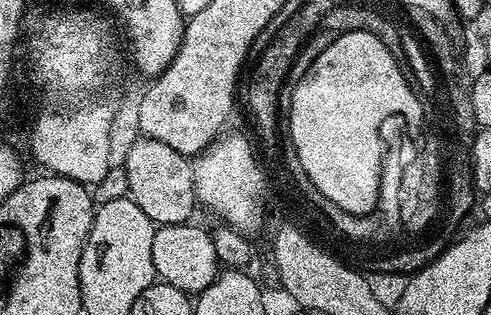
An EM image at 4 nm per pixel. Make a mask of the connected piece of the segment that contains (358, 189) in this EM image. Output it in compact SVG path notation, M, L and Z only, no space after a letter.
M340 32L333 46L321 50L321 58L309 66L309 74L305 74L293 90L289 144L295 148L297 158L313 186L349 214L367 218L371 216L371 211L375 212L379 207L379 199L375 196L373 131L375 124L380 125L382 116L387 112L414 113L421 96L415 90L407 93L411 86L401 74L397 57L391 53L389 46L385 46L385 42L381 42L381 38L368 32Z

